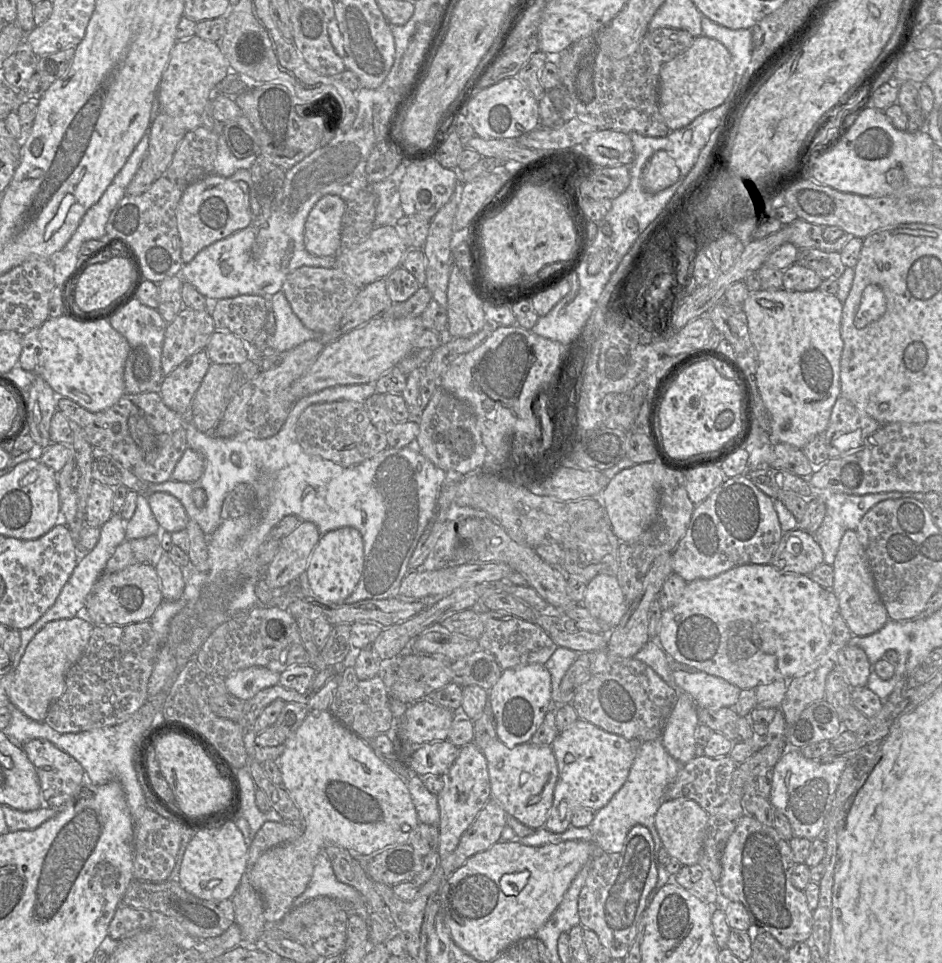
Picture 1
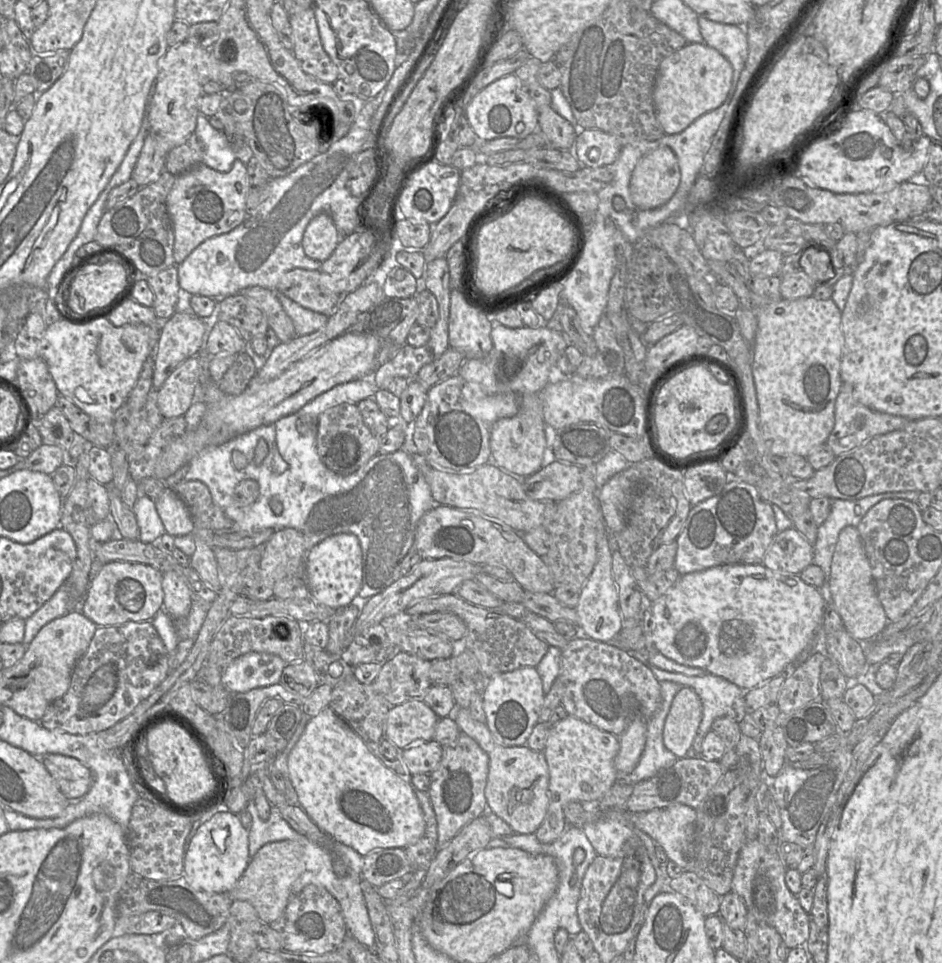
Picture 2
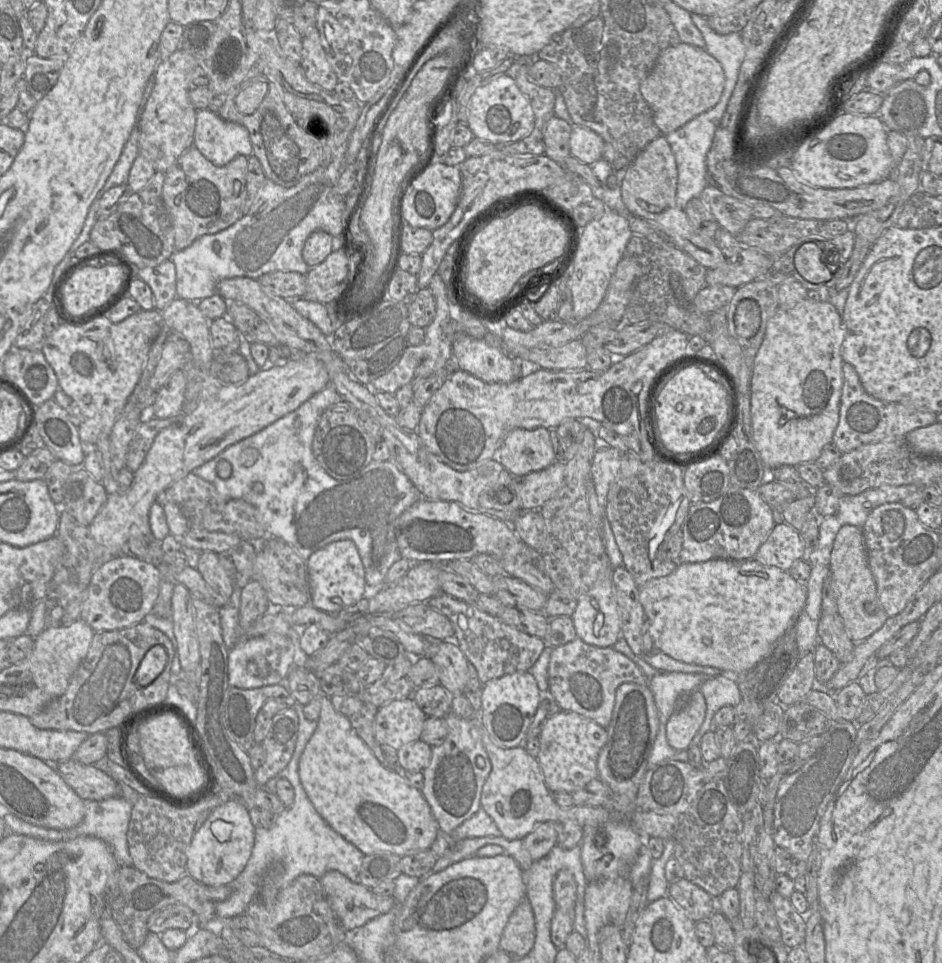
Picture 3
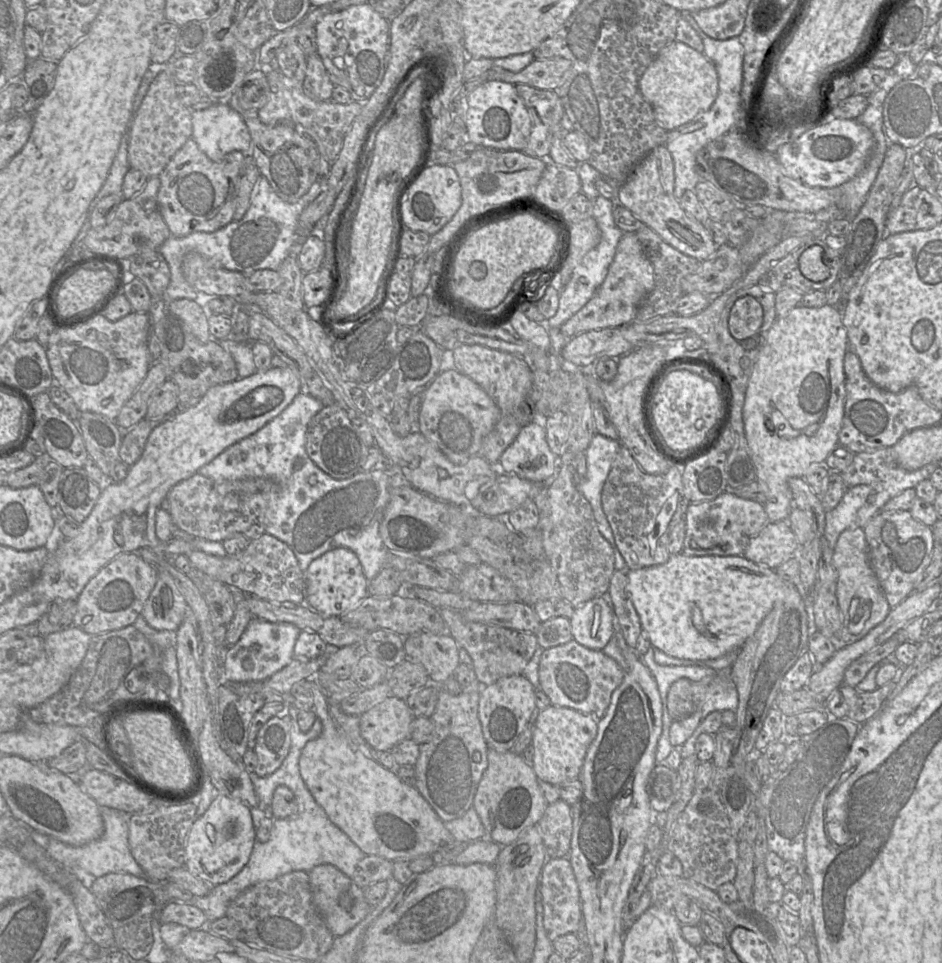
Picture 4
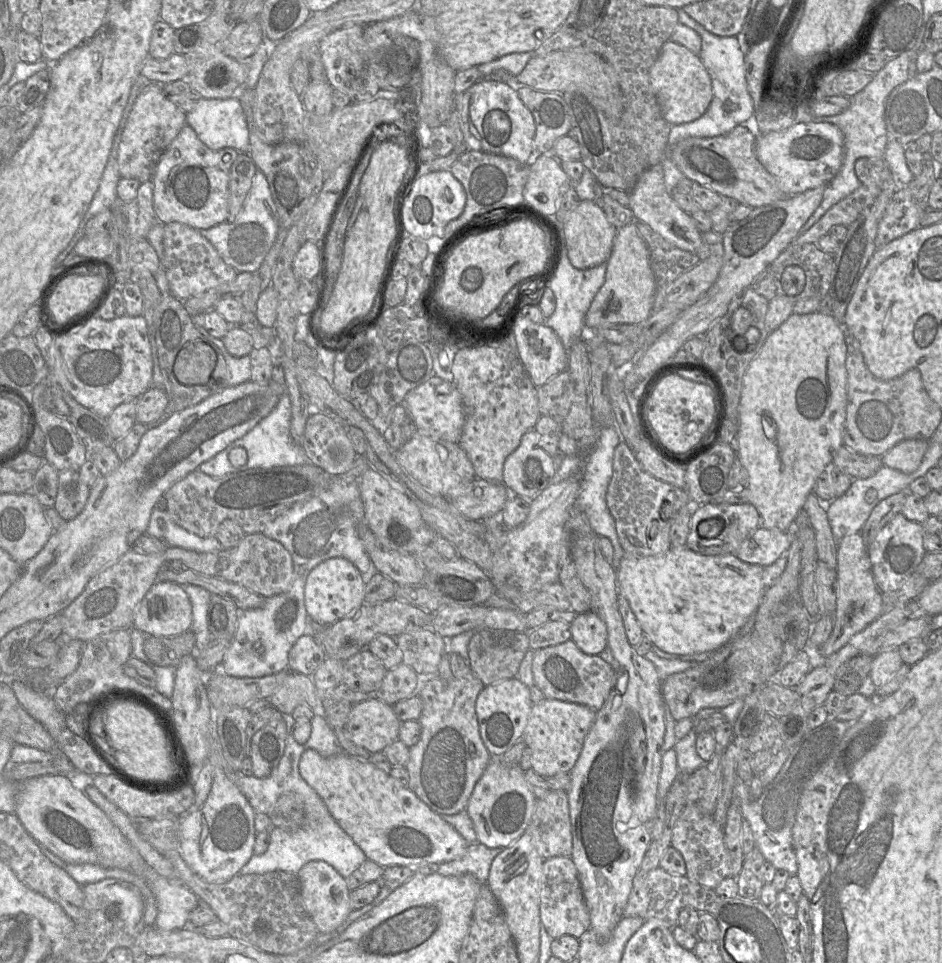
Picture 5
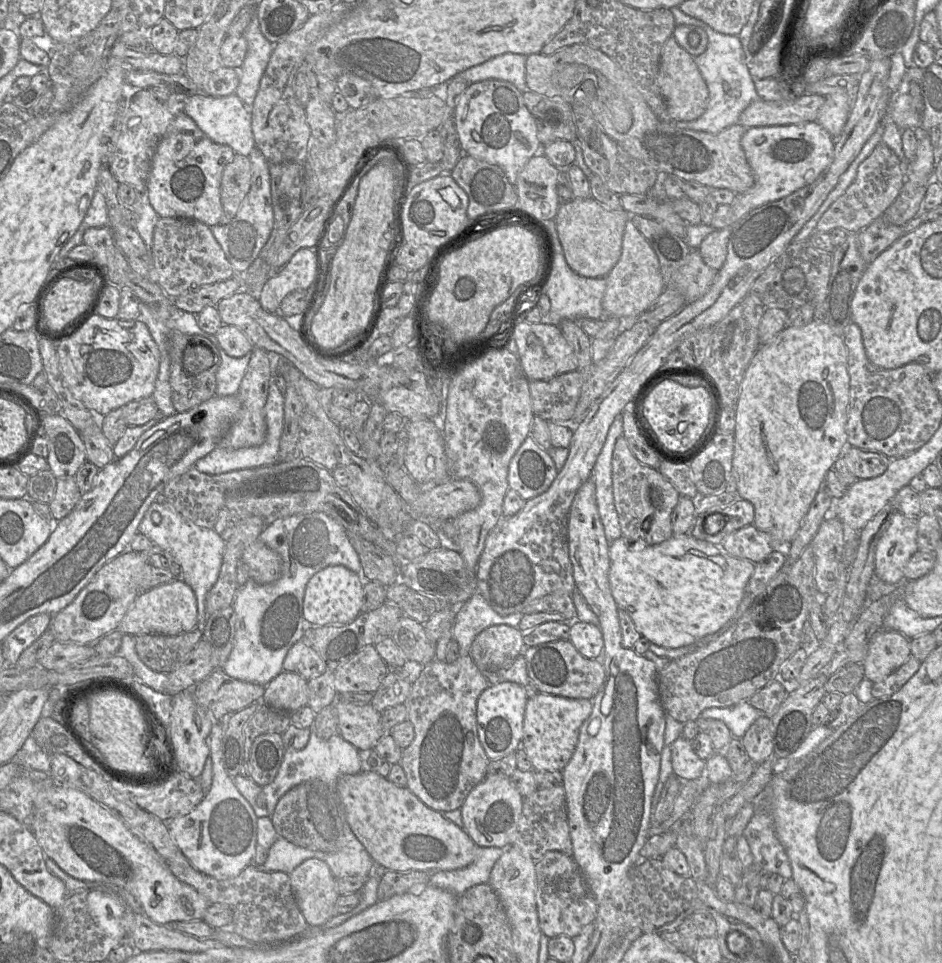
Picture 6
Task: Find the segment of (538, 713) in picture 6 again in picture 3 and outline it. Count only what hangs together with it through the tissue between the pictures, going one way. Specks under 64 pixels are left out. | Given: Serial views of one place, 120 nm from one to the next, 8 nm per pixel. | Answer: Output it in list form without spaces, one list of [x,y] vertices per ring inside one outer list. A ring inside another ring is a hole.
[[[561,710],[546,719],[538,737],[540,751],[536,758],[551,793],[573,793],[598,778],[597,760],[607,741],[604,727],[576,712]]]

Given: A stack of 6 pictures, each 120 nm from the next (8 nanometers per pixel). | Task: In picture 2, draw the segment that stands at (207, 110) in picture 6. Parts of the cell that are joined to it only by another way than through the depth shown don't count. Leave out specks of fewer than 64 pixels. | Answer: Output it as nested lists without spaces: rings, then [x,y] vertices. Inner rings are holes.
[[[201,113],[197,117],[195,134],[205,146],[203,163],[214,170],[229,172],[236,159],[247,164],[254,155],[248,145],[237,152],[233,151],[225,134],[213,128],[209,118]]]

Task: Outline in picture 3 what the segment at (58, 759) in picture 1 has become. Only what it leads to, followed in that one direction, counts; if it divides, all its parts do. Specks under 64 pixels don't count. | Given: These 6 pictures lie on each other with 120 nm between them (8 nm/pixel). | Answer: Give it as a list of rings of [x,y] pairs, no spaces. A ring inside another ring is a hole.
[[[69,759],[58,762],[56,770],[84,801],[122,796],[119,783],[95,765]]]

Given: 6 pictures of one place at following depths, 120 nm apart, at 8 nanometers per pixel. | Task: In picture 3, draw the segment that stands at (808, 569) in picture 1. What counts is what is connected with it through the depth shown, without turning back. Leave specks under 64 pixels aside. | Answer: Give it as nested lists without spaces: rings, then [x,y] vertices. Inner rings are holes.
[[[784,522],[774,525],[753,559],[764,566],[788,571],[795,561],[804,558],[804,548],[800,532]]]

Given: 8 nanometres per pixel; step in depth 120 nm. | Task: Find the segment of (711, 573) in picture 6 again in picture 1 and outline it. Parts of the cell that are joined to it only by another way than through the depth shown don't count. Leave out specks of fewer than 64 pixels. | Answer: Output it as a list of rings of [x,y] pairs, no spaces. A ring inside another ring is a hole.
[[[742,564],[709,579],[696,579],[687,584],[679,602],[671,609],[664,610],[659,622],[659,643],[673,662],[686,664],[710,675],[720,677],[741,690],[755,689],[759,685],[777,680],[790,680],[815,670],[823,658],[832,658],[836,664],[836,648],[832,645],[832,627],[835,614],[839,612],[839,602],[832,589],[825,589],[808,575],[782,571],[772,564]]]

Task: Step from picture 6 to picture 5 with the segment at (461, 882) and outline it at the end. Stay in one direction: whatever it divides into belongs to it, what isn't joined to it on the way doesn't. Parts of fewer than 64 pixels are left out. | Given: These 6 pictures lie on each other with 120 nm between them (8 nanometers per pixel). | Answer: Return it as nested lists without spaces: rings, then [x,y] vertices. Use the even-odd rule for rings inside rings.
[[[479,842],[469,844],[463,856],[441,863],[437,872],[443,876],[468,874],[479,883],[487,884],[492,861],[502,849],[504,848],[488,848]]]

